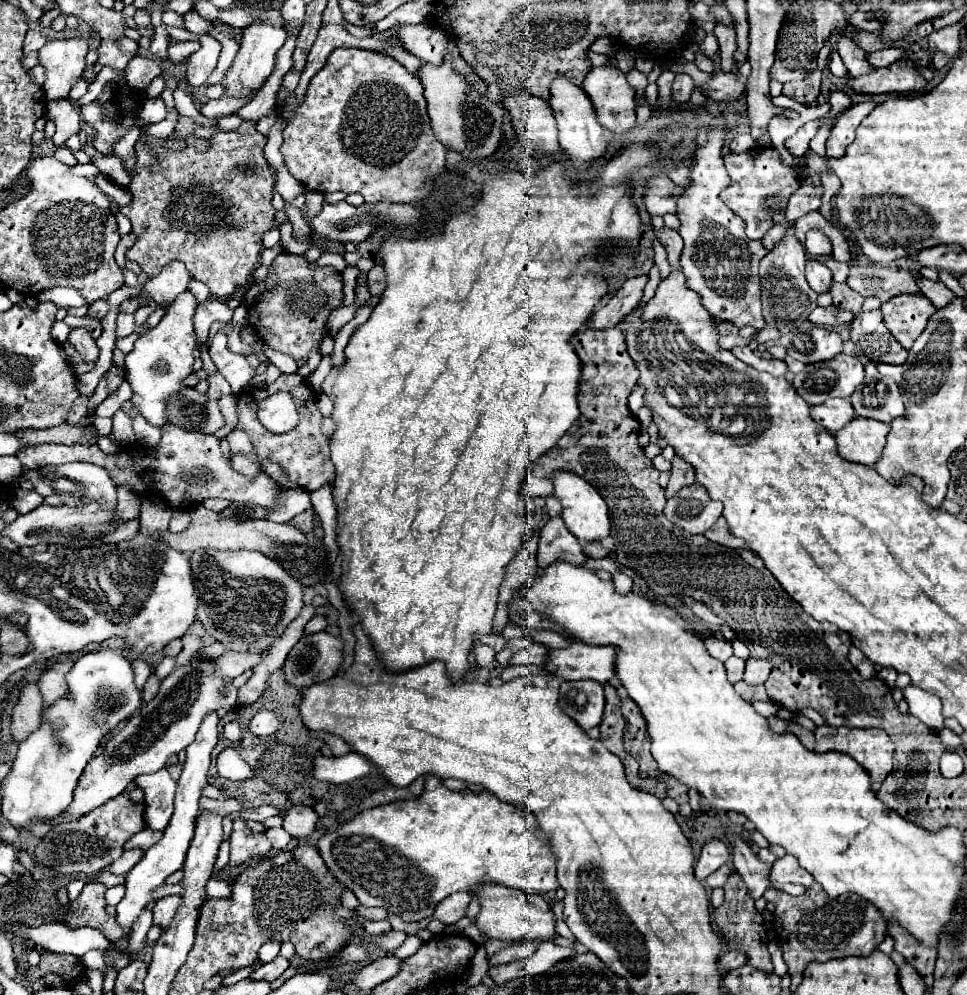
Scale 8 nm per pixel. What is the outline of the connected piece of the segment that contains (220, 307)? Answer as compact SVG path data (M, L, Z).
M211 298L203 304L197 306L195 316L193 316L193 324L195 324L195 338L199 344L205 342L205 338L209 336L211 324L213 322L229 322L233 316L233 310L227 308L227 304L223 300Z

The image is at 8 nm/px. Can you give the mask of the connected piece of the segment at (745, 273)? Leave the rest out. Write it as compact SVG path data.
M713 120L709 124L705 142L699 144L695 150L695 166L687 176L689 184L677 200L677 218L681 220L679 234L685 240L679 266L683 276L687 278L687 288L695 290L701 296L701 304L711 316L731 322L739 328L753 326L761 330L765 326L765 320L761 316L759 300L759 262L761 256L765 256L769 250L759 240L749 240L745 236L745 222L719 200L719 192L729 186L729 176L721 158L725 132L727 124L723 120Z

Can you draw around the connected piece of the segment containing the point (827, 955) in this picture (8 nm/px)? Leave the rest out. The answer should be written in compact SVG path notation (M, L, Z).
M817 882L801 896L789 896L769 888L765 892L765 900L777 906L775 924L783 926L783 960L793 978L801 978L805 966L813 960L825 962L847 956L867 956L887 936L887 922L871 902L857 894L843 894L831 900Z

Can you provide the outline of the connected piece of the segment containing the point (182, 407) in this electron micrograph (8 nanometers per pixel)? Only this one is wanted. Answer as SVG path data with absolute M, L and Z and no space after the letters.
M187 388L181 394L173 394L167 406L169 422L183 430L201 430L203 434L215 434L225 426L223 414L215 400L199 394L195 388Z

